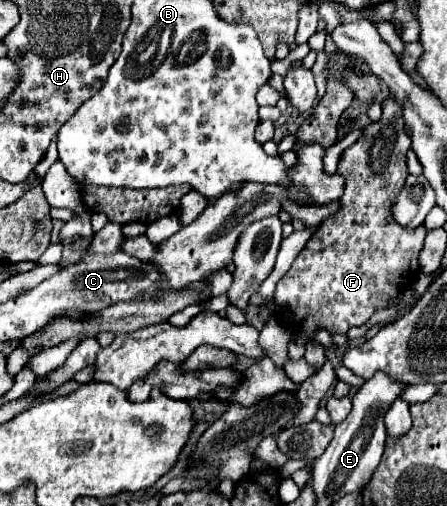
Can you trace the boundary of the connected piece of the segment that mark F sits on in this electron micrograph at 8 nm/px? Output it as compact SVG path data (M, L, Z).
M387 97L383 103L383 117L377 123L367 125L363 137L341 153L337 165L337 173L345 179L345 191L339 197L341 207L319 225L275 291L275 303L283 307L283 319L289 323L295 335L305 335L307 341L313 341L319 329L327 329L333 335L347 333L351 327L367 323L373 313L385 309L389 301L395 299L419 275L419 253L423 249L427 229L425 225L415 229L403 227L395 223L391 213L393 201L409 175L405 163L405 153L409 147L411 139L405 133L403 115L399 109L395 109L395 101Z

